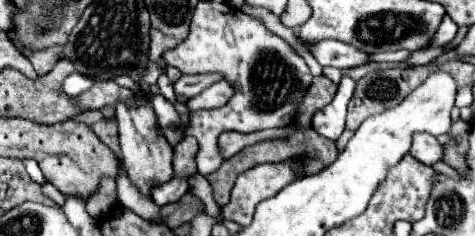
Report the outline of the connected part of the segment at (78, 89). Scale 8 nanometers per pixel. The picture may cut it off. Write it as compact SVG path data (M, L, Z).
M79 73L70 74L62 83L63 91L69 96L78 96L94 84L94 79Z

